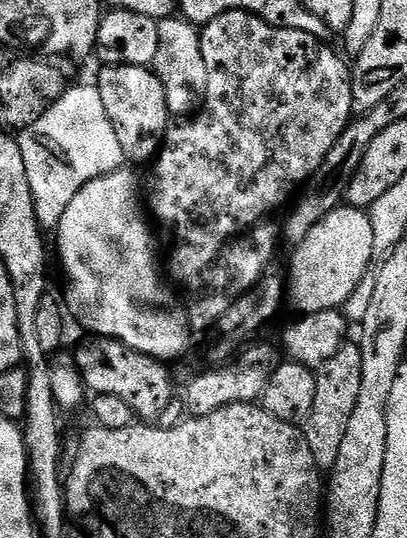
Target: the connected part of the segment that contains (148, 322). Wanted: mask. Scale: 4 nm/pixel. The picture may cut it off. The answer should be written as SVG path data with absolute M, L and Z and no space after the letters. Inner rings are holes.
M123 166L112 174L104 174L88 182L88 186L84 186L84 190L80 190L76 198L72 198L68 210L64 210L64 218L60 218L56 235L58 256L66 271L64 304L69 315L73 319L75 316L95 337L119 340L127 348L134 348L156 360L170 362L173 356L180 355L186 348L188 321L175 293L164 279L164 272L160 267L160 252L159 249L158 252L154 249L155 233L144 211L144 196L143 193L142 196L138 193L138 176L128 169L129 167Z

